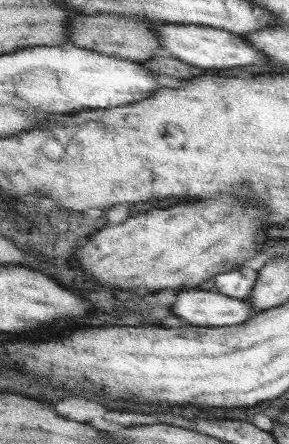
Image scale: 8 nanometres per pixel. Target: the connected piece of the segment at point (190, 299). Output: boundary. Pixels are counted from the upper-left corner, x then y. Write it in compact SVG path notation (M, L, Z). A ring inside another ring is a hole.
M186 291L172 303L172 315L192 325L217 328L240 325L254 317L254 306L250 300L228 297L212 291Z

